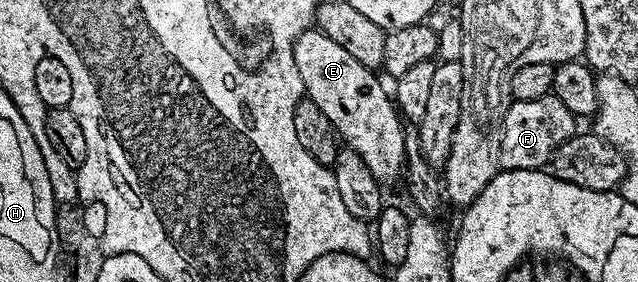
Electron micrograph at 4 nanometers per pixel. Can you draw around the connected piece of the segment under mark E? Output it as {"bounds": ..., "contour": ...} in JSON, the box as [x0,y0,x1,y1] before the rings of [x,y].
{"bounds":[293,27,405,184],"contour":[[[310,27],[297,35],[293,42],[295,67],[303,80],[306,98],[319,106],[323,117],[331,121],[340,142],[353,151],[371,169],[378,184],[393,183],[402,178],[405,166],[405,137],[403,120],[394,100],[377,80],[377,73],[360,64],[347,49],[341,48],[331,37]]]}

